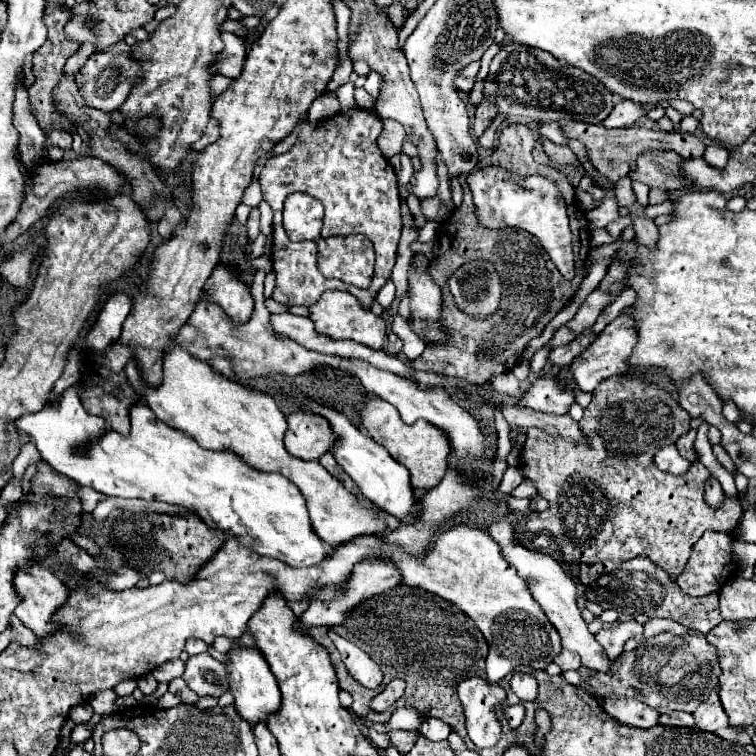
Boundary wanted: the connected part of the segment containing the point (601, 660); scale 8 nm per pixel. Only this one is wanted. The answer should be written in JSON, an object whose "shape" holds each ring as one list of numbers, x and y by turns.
{"shape":[[498,518,492,526,490,532,494,542,500,544,504,558,514,564,514,568,518,570,518,576,522,576,528,584,530,584,530,592,534,596,534,600,542,606,544,614,548,616,548,620,554,624,554,628,558,630,560,638,562,638,562,648,570,650,570,652,578,652,582,658,582,666,592,670,592,672,610,672,610,660,604,652,604,648,596,642,594,634,588,630,588,624,584,622,584,618,580,616,580,610,576,606,576,584,574,580,564,572,562,564,556,562,550,554,546,552,538,552,538,550,526,550,524,546,520,546,514,538,514,530,512,524,508,522,508,518]]}

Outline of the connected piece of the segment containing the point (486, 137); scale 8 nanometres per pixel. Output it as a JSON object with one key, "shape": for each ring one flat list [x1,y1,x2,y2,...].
{"shape":[[497,114,497,116,493,119,490,126,486,129,483,135,479,138,479,142,481,142,481,147,488,149,491,148,494,144,495,133,498,130,501,122,506,120,506,115]]}

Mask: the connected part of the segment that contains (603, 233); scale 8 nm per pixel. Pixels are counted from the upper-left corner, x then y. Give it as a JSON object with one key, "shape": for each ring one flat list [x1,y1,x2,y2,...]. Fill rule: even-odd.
{"shape":[[595,228,591,230,590,248,598,247,605,244,611,244,615,239,609,235,606,229]]}

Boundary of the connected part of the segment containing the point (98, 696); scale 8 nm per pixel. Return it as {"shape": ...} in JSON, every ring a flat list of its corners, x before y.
{"shape":[[102,690,102,692,96,692,92,698,90,698,90,706,94,708,96,714,112,714,114,712,114,700,116,700,116,694,114,690]]}

